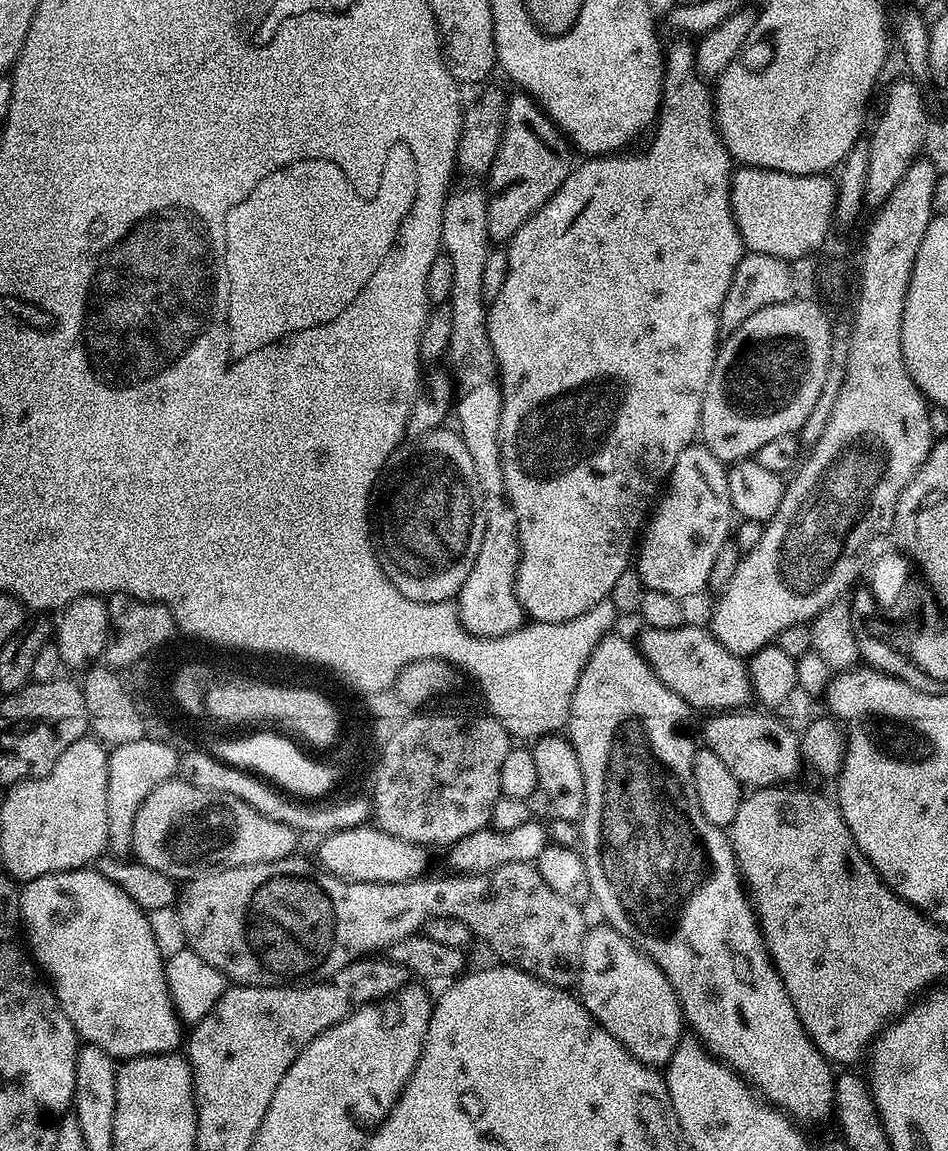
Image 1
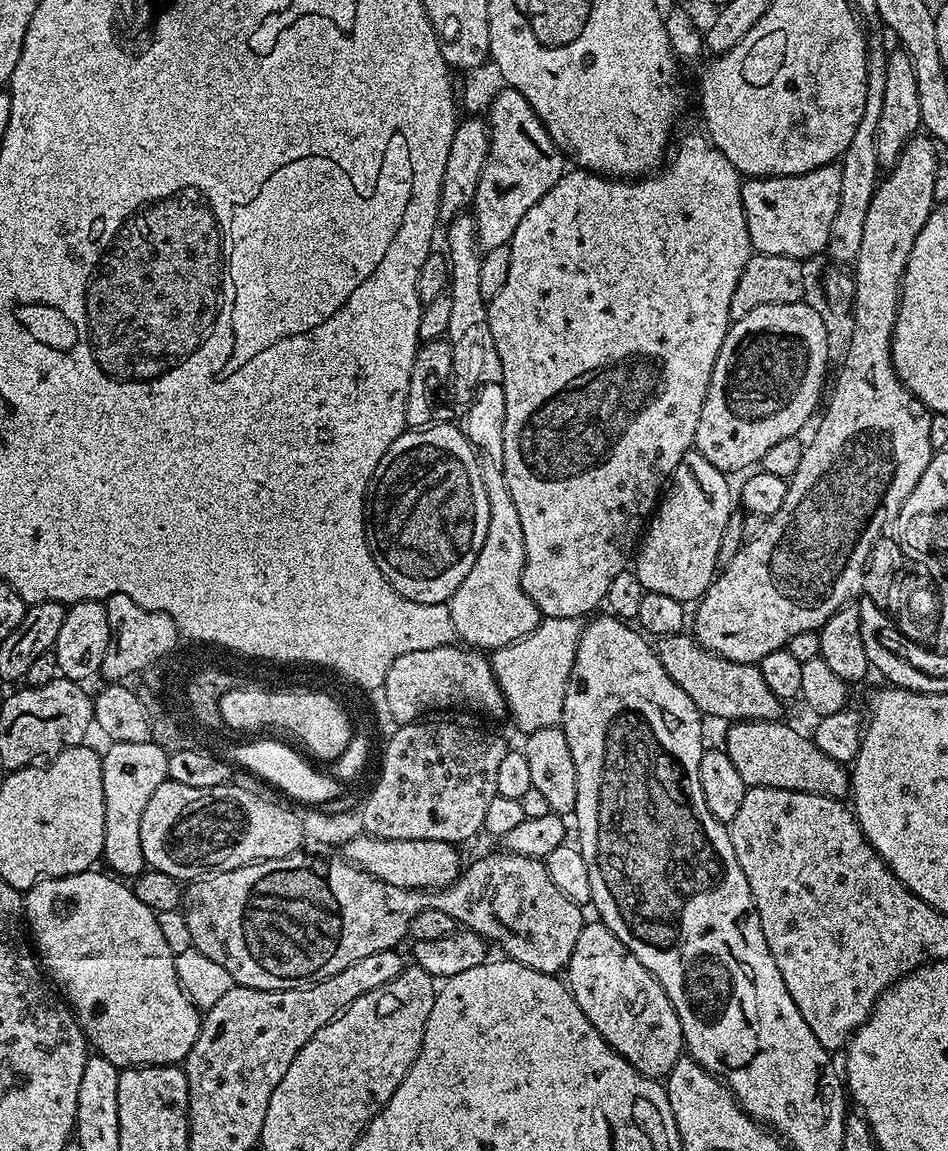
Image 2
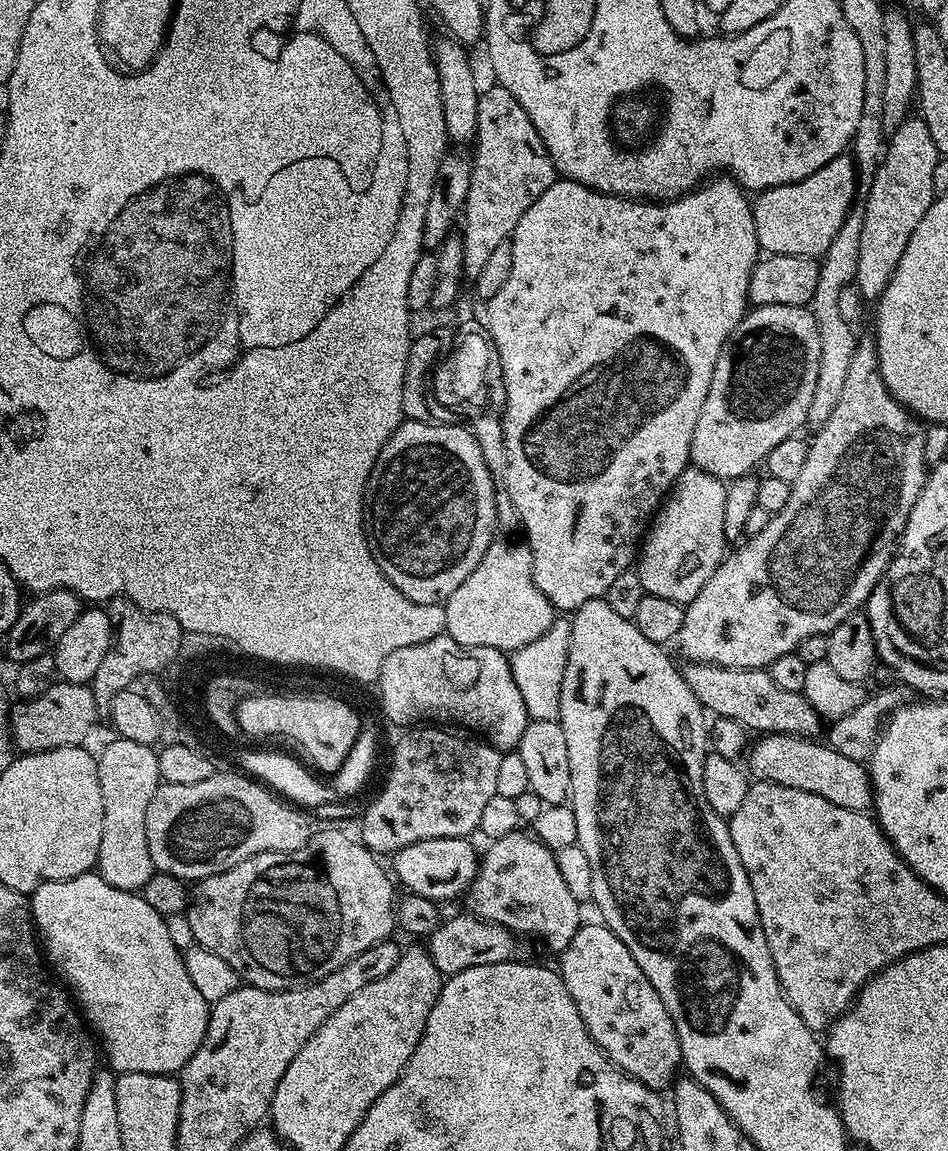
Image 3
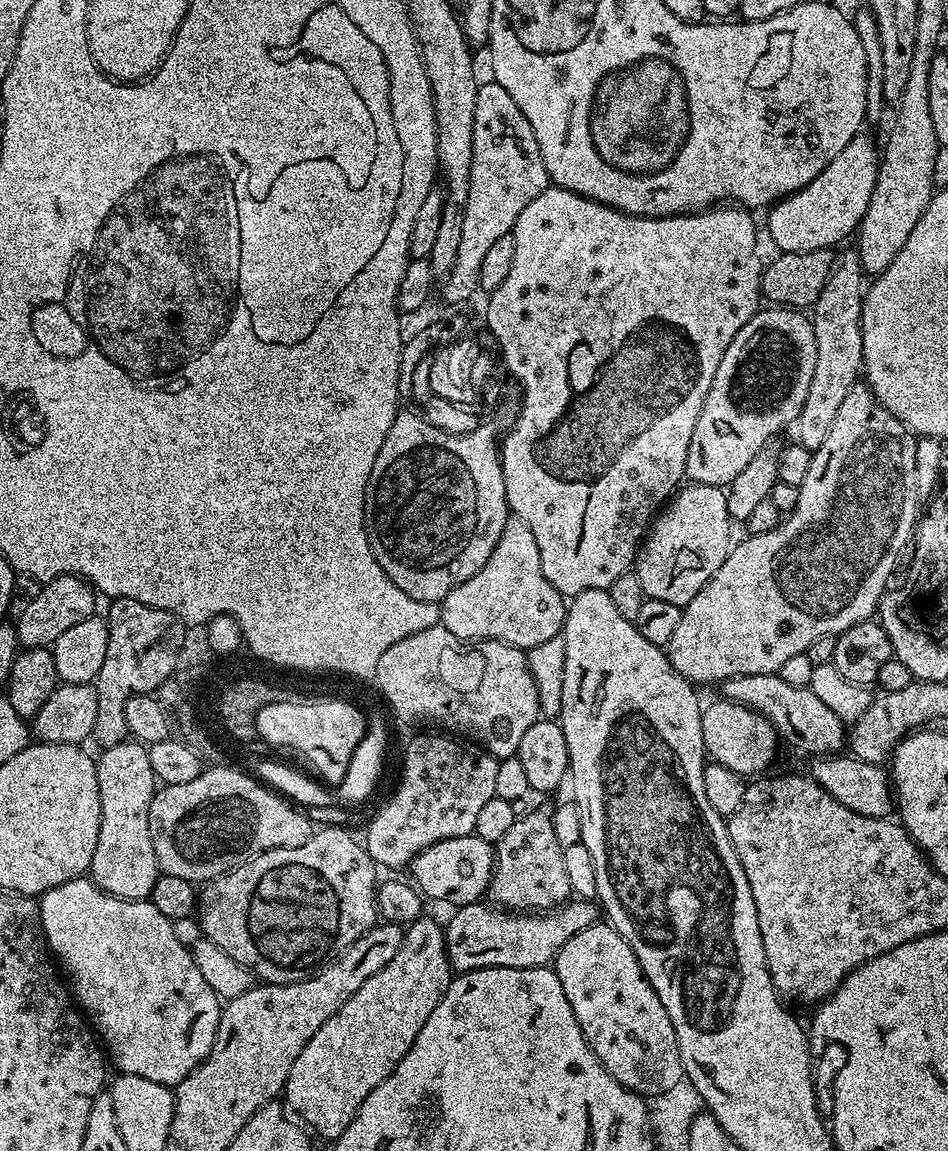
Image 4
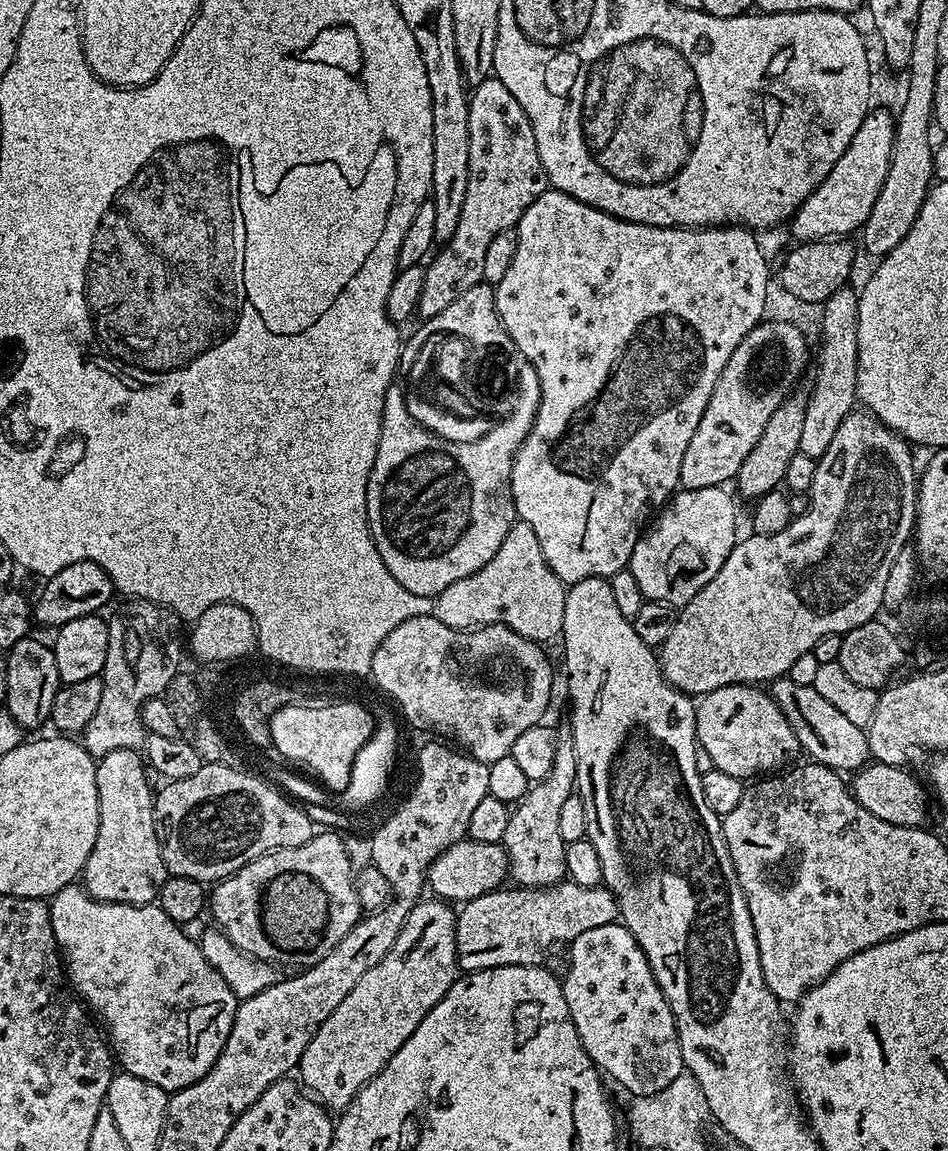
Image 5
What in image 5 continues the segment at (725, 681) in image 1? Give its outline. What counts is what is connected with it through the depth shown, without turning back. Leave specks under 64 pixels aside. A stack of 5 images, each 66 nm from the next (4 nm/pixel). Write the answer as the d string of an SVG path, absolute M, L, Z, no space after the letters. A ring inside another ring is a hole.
M781 678L771 681L770 694L778 702L782 714L786 714L786 722L790 722L790 730L794 730L801 749L809 752L815 763L841 774L855 774L869 763L867 731L854 726L854 722L843 716L827 698L822 698L812 684L798 686L798 682Z

